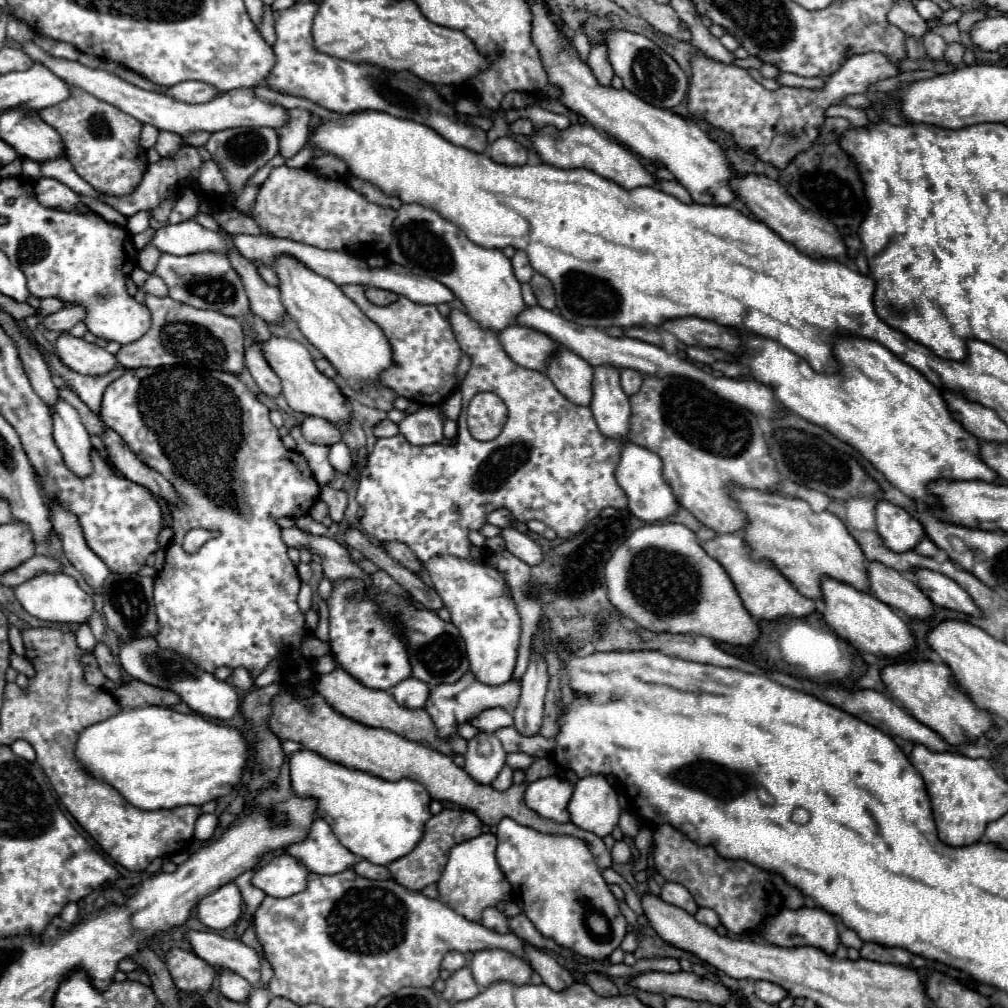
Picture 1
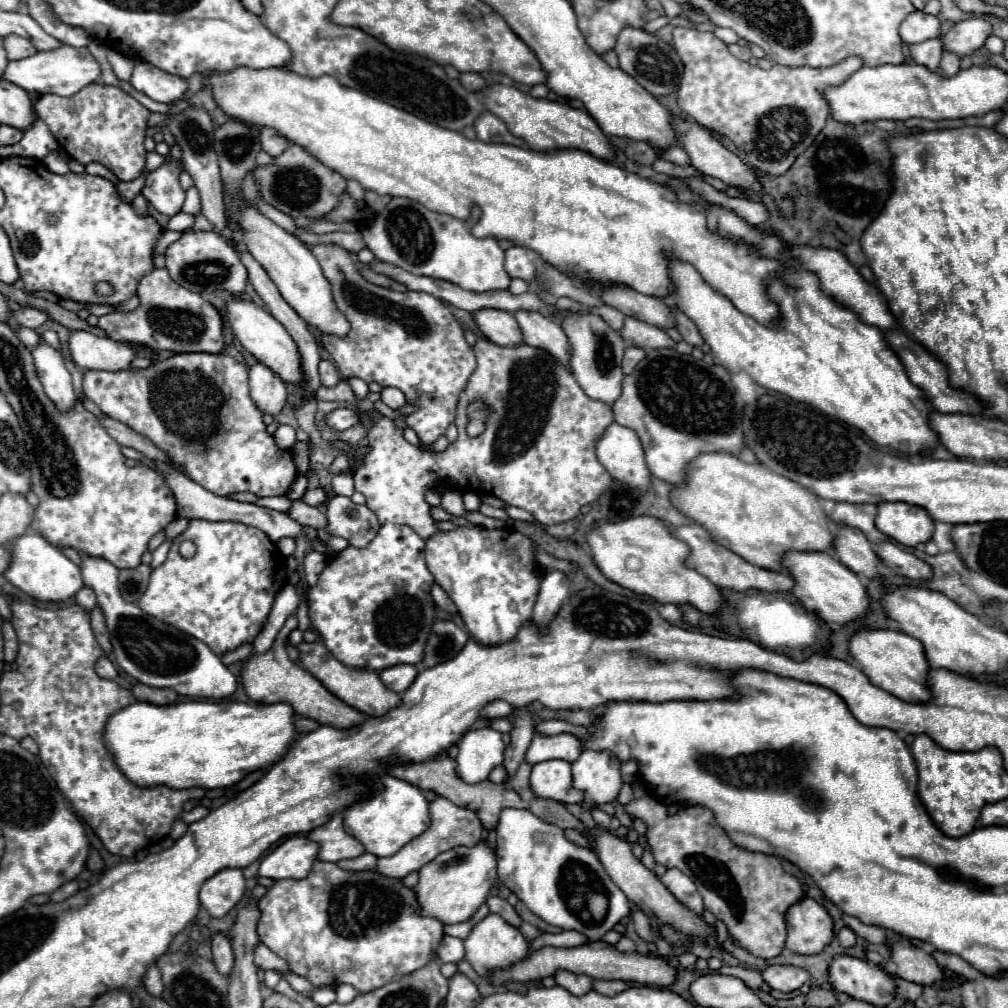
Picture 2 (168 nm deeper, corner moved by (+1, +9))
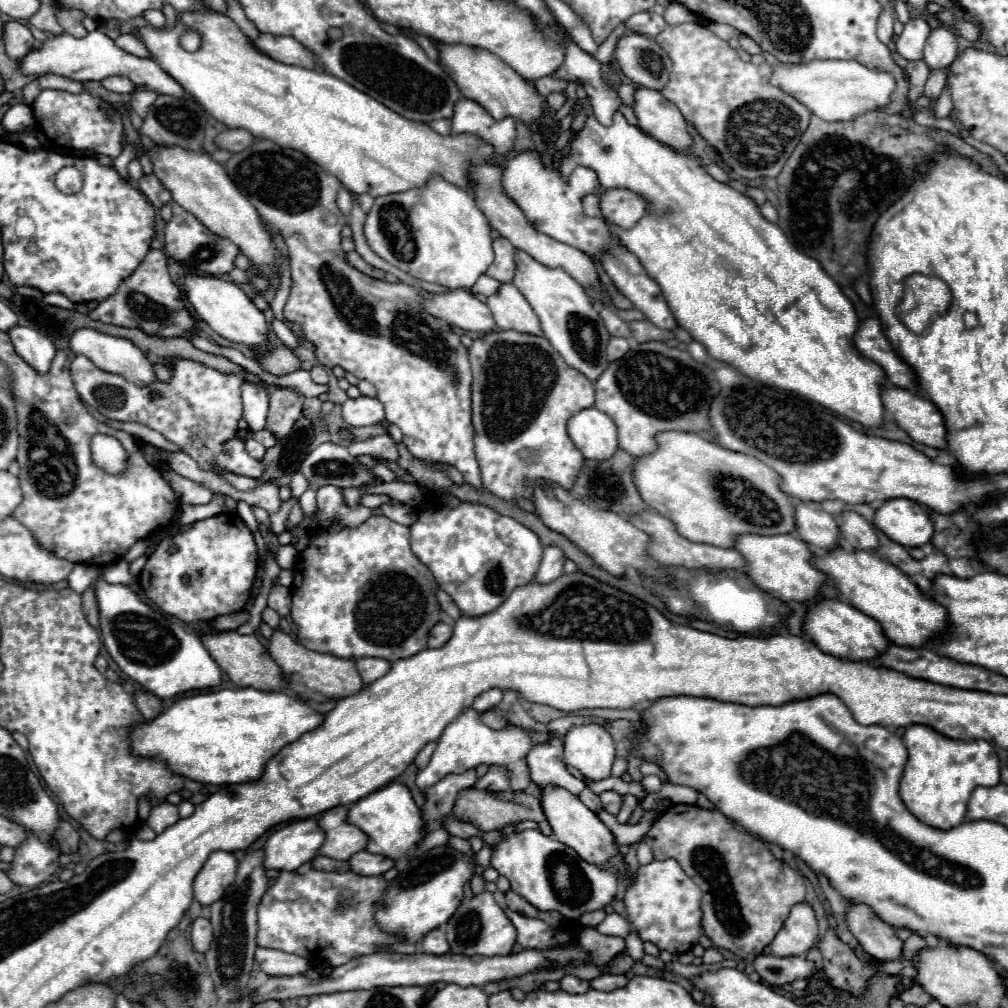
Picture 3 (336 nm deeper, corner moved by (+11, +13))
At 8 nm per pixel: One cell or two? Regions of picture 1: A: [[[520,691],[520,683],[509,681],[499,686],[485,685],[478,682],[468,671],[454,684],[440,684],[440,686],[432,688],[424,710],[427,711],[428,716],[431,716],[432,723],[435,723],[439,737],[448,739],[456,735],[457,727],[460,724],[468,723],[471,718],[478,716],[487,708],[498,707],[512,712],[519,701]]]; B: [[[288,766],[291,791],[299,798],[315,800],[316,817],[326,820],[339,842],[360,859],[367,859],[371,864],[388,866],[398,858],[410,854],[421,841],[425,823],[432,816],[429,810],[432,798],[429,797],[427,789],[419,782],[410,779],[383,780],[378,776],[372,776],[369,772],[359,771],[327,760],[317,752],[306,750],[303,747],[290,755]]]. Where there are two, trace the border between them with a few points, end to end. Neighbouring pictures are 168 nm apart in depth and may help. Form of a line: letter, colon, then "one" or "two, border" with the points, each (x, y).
A: one
B: one

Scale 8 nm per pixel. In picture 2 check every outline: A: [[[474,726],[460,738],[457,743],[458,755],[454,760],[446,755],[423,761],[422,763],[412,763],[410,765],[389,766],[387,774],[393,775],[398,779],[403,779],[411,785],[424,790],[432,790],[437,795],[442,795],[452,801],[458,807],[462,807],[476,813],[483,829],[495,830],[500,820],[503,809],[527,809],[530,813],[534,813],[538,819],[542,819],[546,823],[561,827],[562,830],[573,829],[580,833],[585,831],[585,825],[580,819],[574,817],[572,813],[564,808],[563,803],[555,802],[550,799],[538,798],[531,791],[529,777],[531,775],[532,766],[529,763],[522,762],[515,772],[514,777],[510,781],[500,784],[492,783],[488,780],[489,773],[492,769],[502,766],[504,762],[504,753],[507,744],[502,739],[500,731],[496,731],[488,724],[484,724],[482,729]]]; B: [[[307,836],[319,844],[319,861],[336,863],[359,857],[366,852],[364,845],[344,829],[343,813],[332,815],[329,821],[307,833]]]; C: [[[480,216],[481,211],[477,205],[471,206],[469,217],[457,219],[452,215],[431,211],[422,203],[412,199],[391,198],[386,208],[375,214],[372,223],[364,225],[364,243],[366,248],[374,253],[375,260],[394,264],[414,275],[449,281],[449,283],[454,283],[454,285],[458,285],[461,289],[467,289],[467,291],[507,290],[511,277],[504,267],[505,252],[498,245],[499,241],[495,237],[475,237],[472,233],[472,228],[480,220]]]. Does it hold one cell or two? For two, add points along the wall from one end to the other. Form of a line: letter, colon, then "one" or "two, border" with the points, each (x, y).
A: two, border (453, 760), (455, 771), (466, 782), (473, 783), (487, 780)
B: one
C: one

